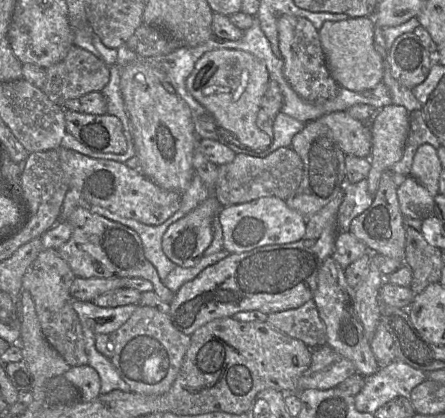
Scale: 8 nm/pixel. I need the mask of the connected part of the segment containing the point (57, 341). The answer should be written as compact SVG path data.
M43 249L27 268L22 288L27 290L35 303L42 332L49 344L64 358L70 367L88 364L85 339L76 311L70 286L76 276L56 249Z

